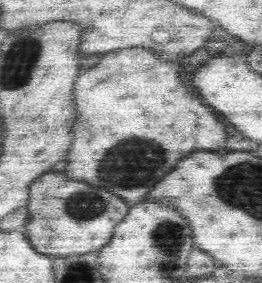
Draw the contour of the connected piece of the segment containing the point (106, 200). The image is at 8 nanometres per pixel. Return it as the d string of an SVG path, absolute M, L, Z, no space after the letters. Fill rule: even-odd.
M61 173L38 176L26 188L27 221L22 235L31 252L47 258L69 258L99 251L109 243L119 222L129 212L129 206L117 196L89 184L77 184ZM29 198L29 200L27 200Z

